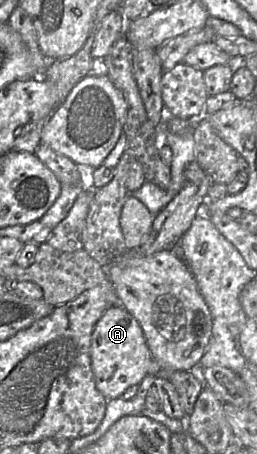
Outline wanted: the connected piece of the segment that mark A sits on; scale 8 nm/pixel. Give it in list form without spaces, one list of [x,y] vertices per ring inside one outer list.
[[[122,305],[106,310],[95,324],[90,356],[96,387],[106,399],[121,397],[130,386],[140,384],[153,361],[141,326]]]

